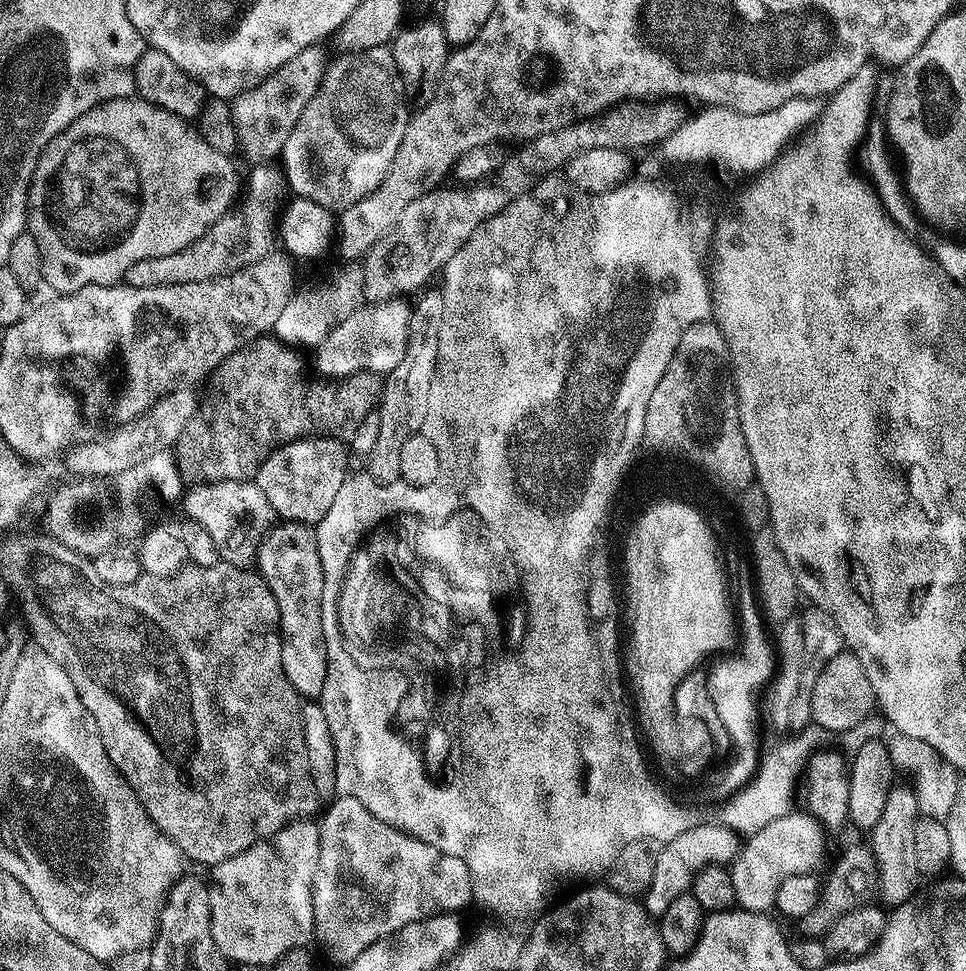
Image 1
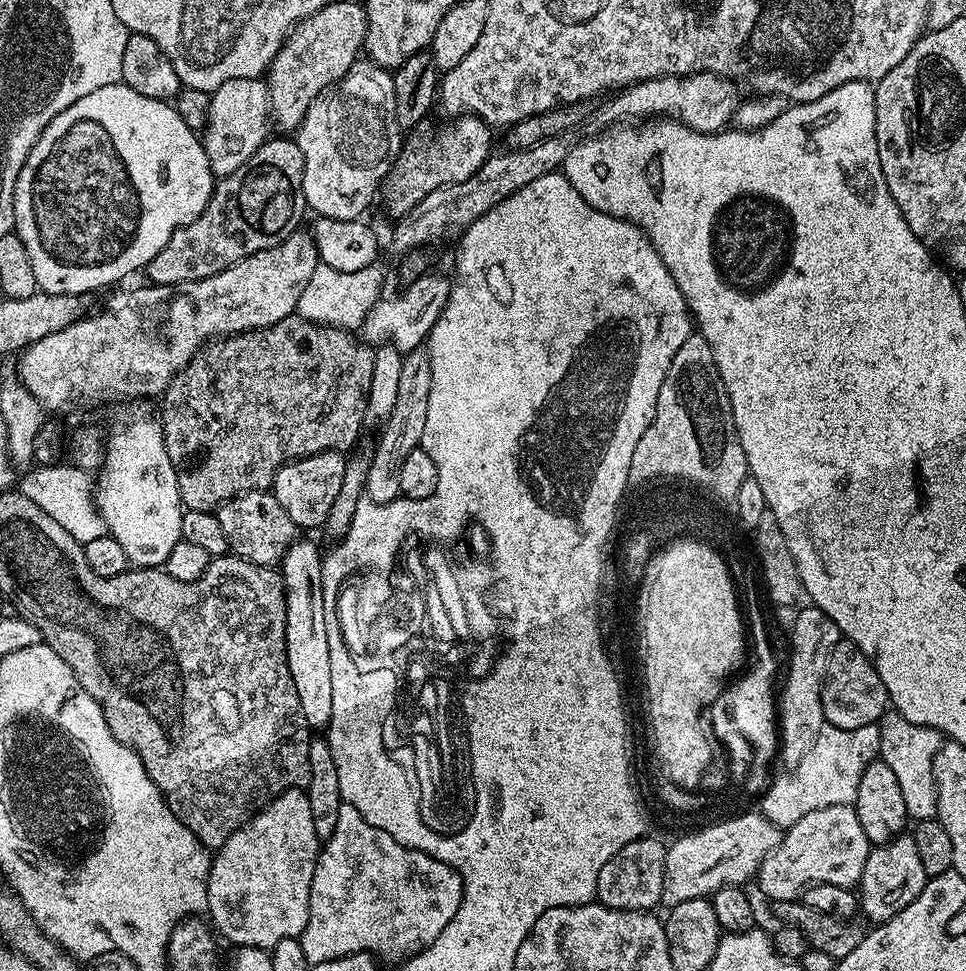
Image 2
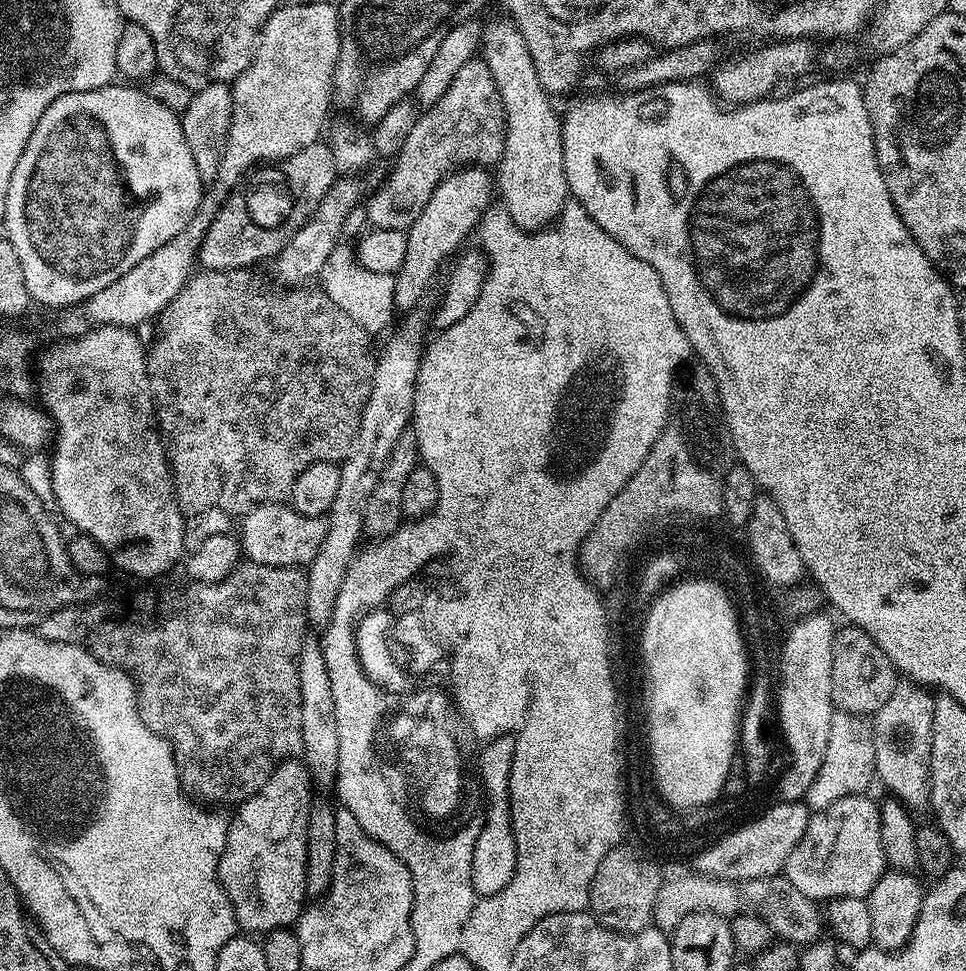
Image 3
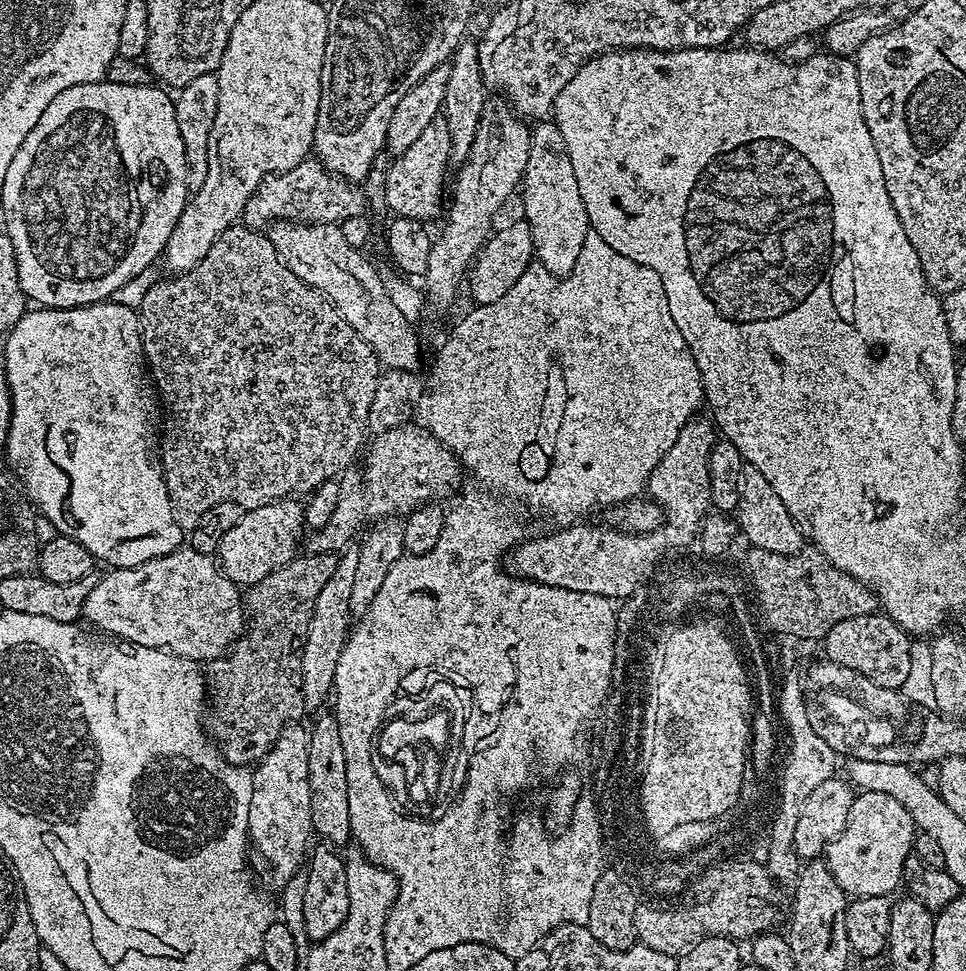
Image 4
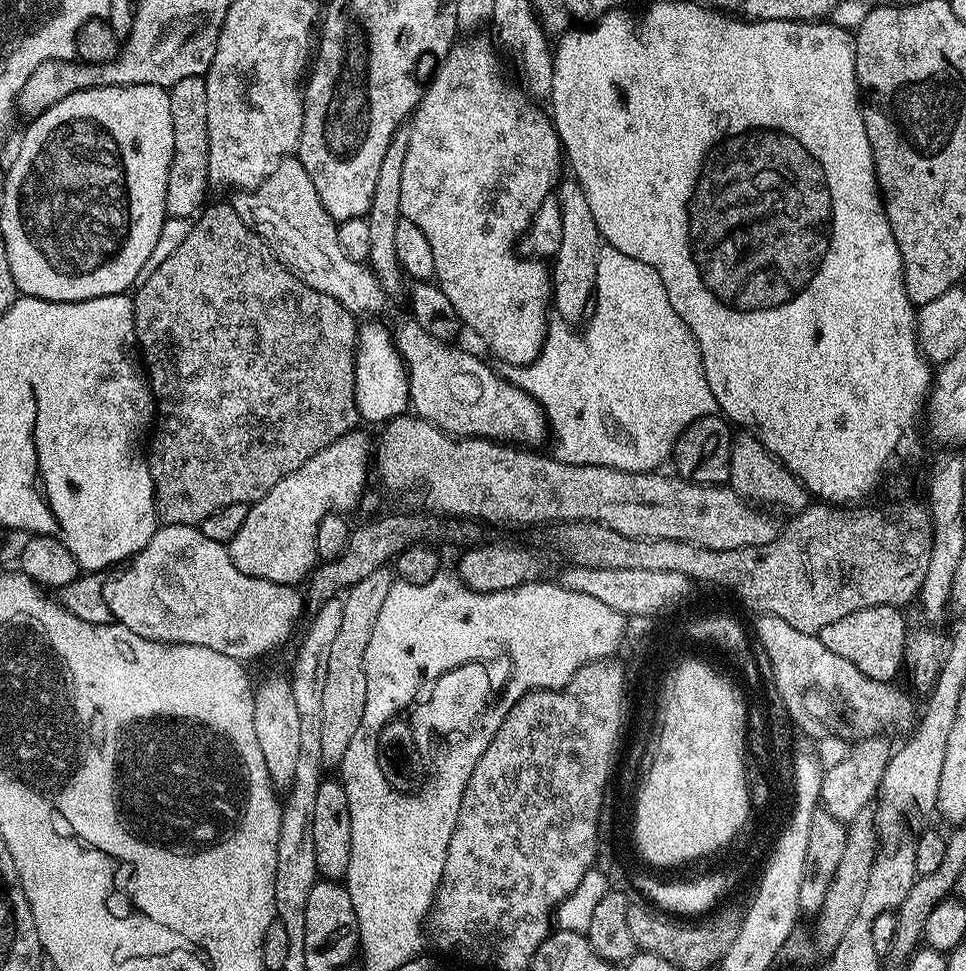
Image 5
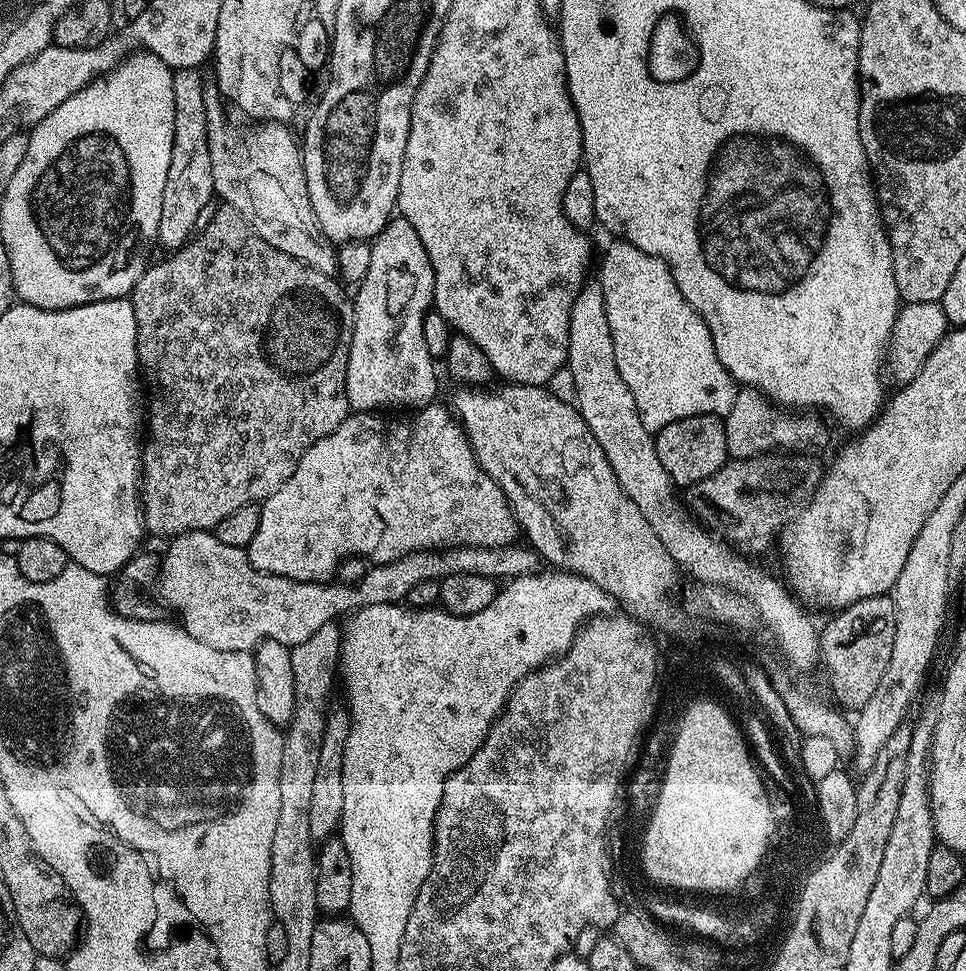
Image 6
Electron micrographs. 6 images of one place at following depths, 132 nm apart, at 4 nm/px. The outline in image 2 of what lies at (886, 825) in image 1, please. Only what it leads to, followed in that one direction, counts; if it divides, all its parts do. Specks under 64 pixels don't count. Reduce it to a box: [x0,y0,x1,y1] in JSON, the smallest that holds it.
[858,834,929,925]

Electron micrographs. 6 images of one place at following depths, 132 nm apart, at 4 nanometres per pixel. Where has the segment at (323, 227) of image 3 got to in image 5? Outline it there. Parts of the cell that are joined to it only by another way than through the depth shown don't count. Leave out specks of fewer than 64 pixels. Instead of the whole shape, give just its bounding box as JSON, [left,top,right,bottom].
[400,47,562,362]

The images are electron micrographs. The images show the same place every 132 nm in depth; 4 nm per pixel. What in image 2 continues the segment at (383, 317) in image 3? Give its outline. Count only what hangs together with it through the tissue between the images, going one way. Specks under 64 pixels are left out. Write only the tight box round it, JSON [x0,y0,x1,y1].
[297,264,382,330]

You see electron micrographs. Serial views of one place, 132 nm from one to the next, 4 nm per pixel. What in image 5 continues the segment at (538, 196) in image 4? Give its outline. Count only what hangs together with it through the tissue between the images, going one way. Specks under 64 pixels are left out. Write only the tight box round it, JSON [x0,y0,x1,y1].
[550,179,602,322]

